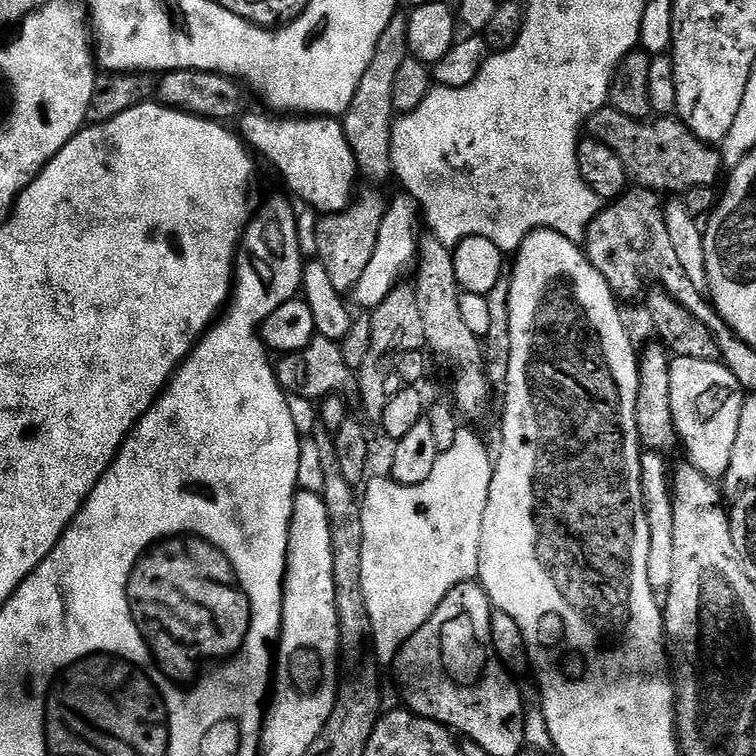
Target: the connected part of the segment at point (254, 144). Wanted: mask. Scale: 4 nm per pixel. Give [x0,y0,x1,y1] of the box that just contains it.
[238,111,357,196]

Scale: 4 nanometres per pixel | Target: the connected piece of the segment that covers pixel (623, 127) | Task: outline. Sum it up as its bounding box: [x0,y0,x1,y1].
[587,106,722,194]

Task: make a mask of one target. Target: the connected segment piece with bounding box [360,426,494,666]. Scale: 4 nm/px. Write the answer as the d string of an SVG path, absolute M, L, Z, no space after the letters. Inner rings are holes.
M462 426L454 438L454 446L450 450L440 453L440 457L434 462L434 470L430 470L430 478L421 484L397 484L392 487L392 504L367 504L361 503L362 510L362 594L366 594L366 610L370 610L370 622L372 623L372 642L376 659L381 665L395 661L400 655L400 648L410 637L421 628L438 610L442 598L467 580L476 580L480 575L480 543L482 542L482 514L486 514L486 502L490 498L490 482L492 481L492 470L494 467L493 453L488 453L484 440L476 432L471 432L468 426Z

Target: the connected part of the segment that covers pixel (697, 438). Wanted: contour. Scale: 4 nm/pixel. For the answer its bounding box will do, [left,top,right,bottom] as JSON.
[670,357,745,473]

